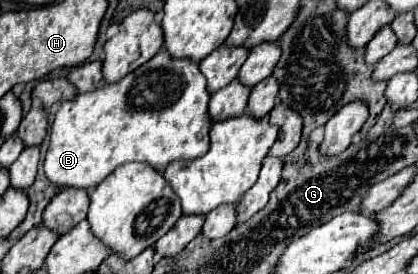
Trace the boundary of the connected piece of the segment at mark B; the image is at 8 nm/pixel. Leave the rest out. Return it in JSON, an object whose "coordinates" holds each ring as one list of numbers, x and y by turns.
{"coordinates":[[161,48,149,62,129,72,125,78,113,84,99,86,87,94,79,94,73,100,61,102,53,128,51,142,45,154,45,174,55,186,95,188,117,166,127,162,151,164,157,170,173,160,195,160,209,150,209,130,213,126,209,118,207,80,199,72,199,64,193,60,177,60,165,48]]}

